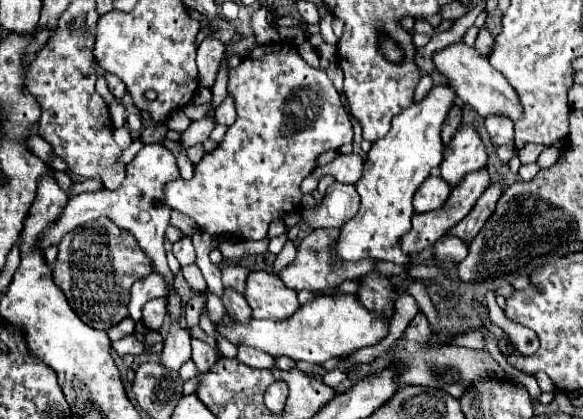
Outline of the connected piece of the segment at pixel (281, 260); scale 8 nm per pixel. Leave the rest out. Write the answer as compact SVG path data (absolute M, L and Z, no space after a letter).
M288 239L286 245L284 245L284 249L282 249L282 253L276 257L276 261L274 261L274 265L272 265L272 271L274 271L274 273L280 273L288 263L292 263L294 255L296 255L296 247L294 247L294 243Z

